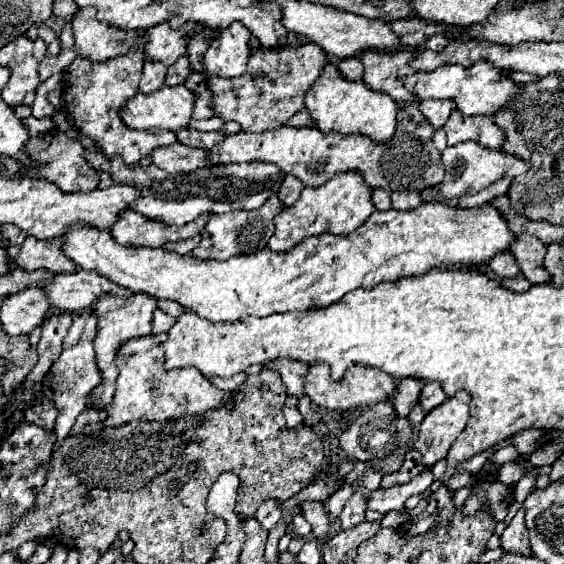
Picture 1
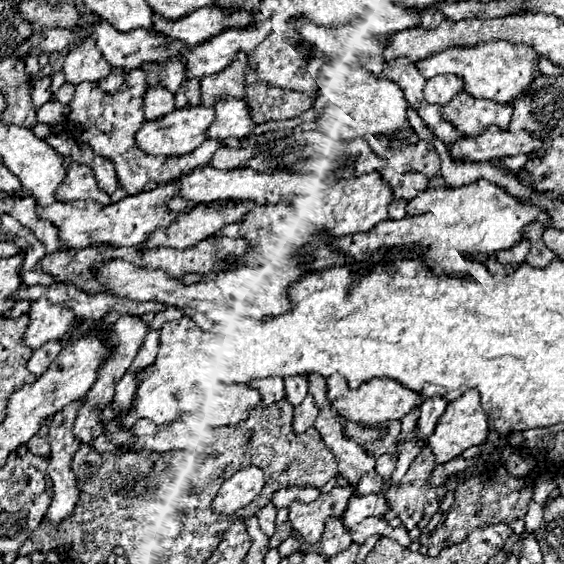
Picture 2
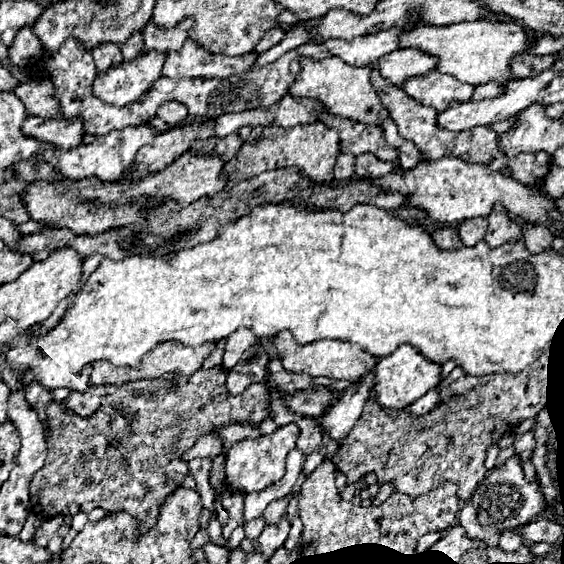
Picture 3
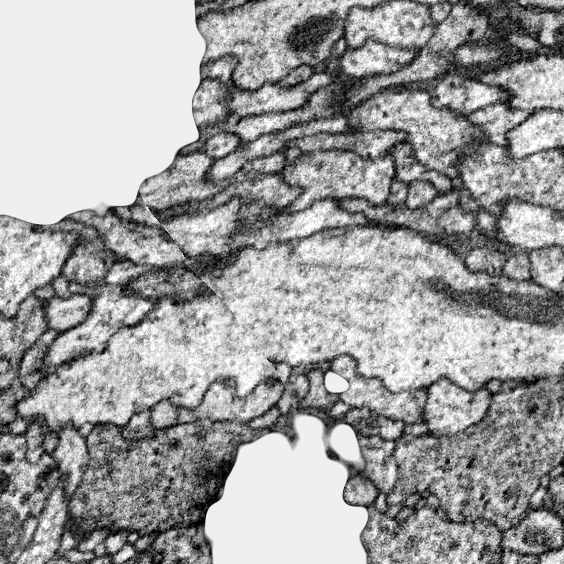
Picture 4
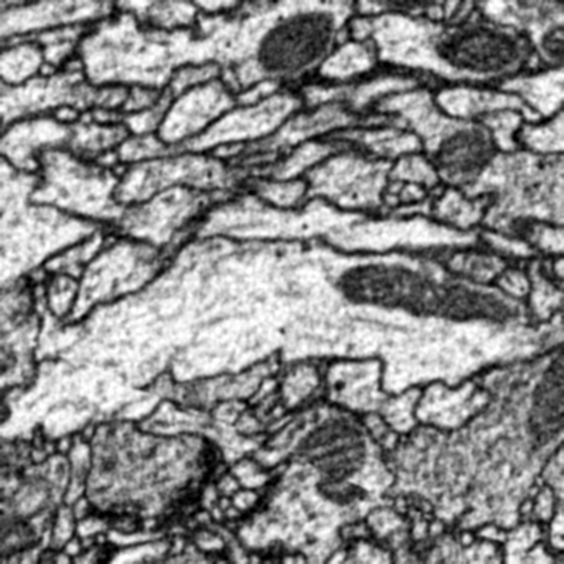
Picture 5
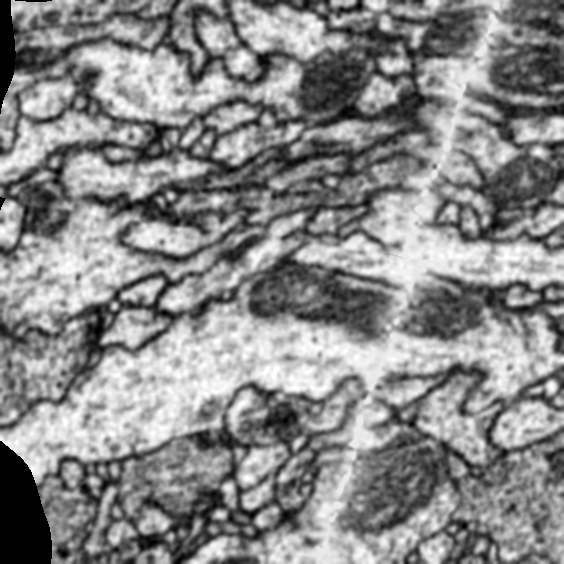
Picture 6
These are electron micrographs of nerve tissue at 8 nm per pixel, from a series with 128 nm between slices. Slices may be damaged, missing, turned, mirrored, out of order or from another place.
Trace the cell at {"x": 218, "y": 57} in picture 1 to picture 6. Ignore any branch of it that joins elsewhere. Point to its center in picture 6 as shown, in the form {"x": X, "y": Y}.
{"x": 225, "y": 119}

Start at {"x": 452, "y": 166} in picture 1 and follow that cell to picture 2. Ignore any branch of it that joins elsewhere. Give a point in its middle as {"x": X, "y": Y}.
{"x": 495, "y": 143}

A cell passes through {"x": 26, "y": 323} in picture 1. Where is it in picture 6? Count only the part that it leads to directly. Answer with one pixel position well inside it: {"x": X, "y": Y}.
{"x": 133, "y": 326}

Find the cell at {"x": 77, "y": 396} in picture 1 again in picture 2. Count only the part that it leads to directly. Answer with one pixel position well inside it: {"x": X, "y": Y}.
{"x": 64, "y": 445}

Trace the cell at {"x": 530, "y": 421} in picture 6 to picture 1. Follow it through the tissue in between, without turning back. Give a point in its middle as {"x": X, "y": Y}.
{"x": 442, "y": 428}

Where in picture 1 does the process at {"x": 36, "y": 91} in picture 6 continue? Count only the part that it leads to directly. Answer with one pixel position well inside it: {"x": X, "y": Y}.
{"x": 95, "y": 41}

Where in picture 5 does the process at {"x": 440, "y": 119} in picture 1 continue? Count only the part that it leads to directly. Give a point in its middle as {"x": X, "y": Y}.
{"x": 463, "y": 102}

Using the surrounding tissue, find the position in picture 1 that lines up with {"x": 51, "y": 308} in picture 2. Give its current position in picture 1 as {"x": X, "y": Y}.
{"x": 46, "y": 291}

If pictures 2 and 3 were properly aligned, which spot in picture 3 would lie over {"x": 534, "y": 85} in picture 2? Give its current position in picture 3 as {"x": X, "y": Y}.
{"x": 488, "y": 60}

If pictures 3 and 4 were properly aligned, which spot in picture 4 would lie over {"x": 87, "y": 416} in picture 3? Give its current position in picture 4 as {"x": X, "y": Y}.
{"x": 124, "y": 450}

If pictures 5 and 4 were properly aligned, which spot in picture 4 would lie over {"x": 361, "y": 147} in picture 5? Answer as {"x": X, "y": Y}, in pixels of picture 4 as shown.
{"x": 370, "y": 142}

